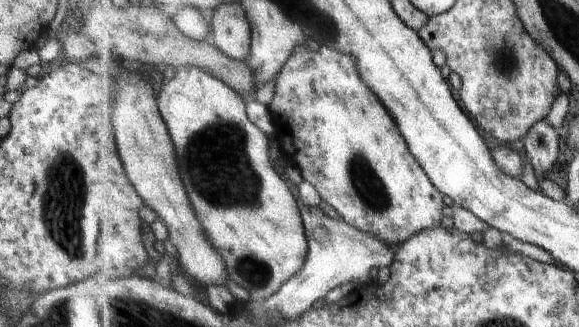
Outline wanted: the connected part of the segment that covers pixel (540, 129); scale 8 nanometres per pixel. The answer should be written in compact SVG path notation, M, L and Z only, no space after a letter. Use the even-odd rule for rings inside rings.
M547 119L540 120L525 138L527 154L539 182L547 179L545 175L555 166L562 150L561 144L558 128Z

